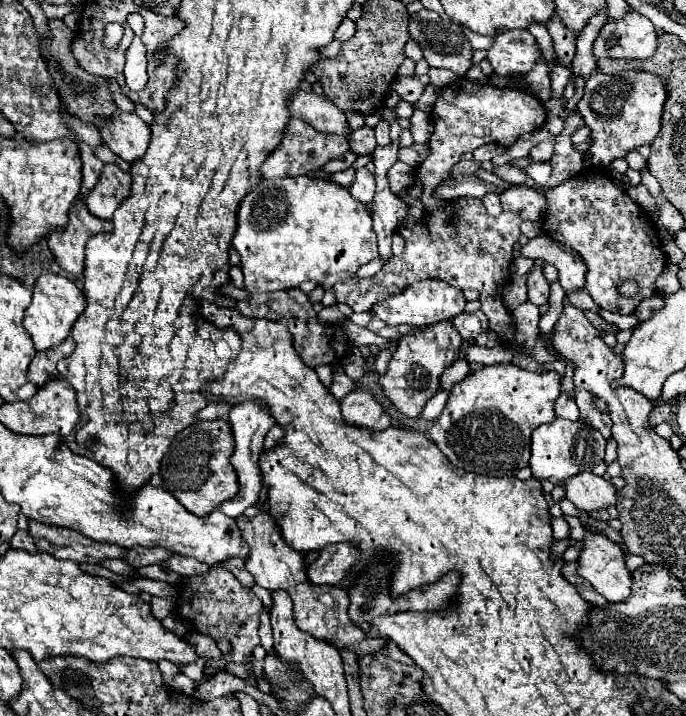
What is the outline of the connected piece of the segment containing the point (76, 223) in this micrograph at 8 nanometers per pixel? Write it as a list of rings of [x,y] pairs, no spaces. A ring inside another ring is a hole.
[[[76,199],[68,211],[68,225],[62,231],[48,233],[48,247],[62,269],[72,275],[84,271],[84,247],[94,233],[112,231],[112,223],[88,211],[84,201]]]

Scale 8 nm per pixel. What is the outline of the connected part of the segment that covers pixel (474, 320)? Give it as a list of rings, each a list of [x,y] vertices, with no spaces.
[[[482,311],[474,313],[460,313],[454,317],[454,327],[460,331],[462,339],[476,339],[478,333],[488,331],[488,317]]]

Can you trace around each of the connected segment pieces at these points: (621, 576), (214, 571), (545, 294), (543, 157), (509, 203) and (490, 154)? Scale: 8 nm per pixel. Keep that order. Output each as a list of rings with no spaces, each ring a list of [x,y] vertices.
[[[586,529],[578,557],[578,575],[590,581],[610,603],[624,601],[630,595],[632,577],[626,569],[624,553],[606,535],[590,533]]]
[[[212,567],[206,575],[188,577],[188,581],[180,585],[180,595],[176,601],[176,611],[188,621],[192,621],[200,633],[210,635],[212,639],[224,637],[232,643],[230,655],[224,655],[220,661],[208,661],[206,671],[210,673],[224,669],[226,663],[242,663],[244,657],[248,657],[252,649],[260,643],[258,637],[260,607],[262,601],[254,593],[248,593],[248,589],[242,587],[242,583],[230,571],[220,567]]]
[[[536,259],[534,261],[534,267],[526,273],[526,285],[528,285],[528,301],[534,303],[534,305],[544,305],[548,303],[548,297],[550,297],[550,283],[548,279],[544,277],[544,261],[542,259]]]
[[[544,141],[544,143],[538,143],[538,145],[532,147],[532,151],[530,151],[530,159],[532,159],[532,163],[550,161],[552,153],[554,153],[554,145],[552,145],[550,141]]]
[[[510,187],[506,193],[500,195],[502,209],[510,213],[518,213],[522,221],[538,221],[542,213],[546,211],[544,195],[540,195],[536,189],[528,187]]]
[[[494,144],[481,146],[473,151],[473,158],[476,161],[491,161],[494,156],[504,154],[506,148]]]

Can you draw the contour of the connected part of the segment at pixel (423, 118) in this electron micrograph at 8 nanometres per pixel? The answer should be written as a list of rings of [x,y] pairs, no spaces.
[[[416,109],[414,115],[410,117],[412,121],[412,137],[414,137],[414,143],[428,143],[430,141],[430,135],[434,131],[434,125],[432,125],[432,117],[428,113],[424,113],[422,109]]]

